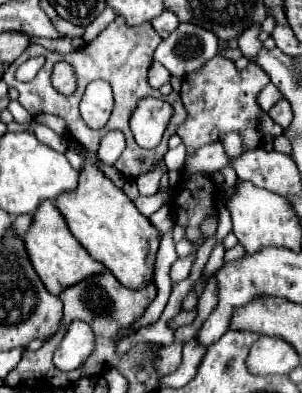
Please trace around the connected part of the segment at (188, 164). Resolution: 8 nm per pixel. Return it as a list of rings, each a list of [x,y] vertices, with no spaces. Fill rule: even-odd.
[[[209,144],[209,146],[203,146],[197,154],[186,156],[180,172],[184,170],[186,175],[195,172],[211,174],[229,166],[229,162],[233,160],[225,154],[225,148],[221,144]]]

